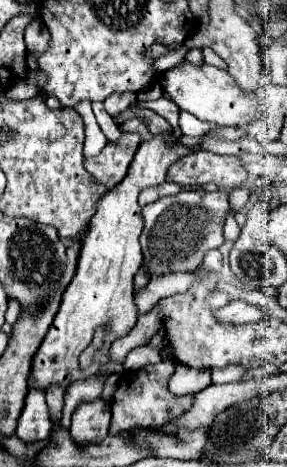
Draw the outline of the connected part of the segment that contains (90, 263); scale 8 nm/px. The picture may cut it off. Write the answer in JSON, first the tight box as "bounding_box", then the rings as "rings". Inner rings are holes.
{"bounding_box":[30,133,202,389],"rings":[[[162,133],[142,141],[124,181],[116,185],[116,189],[104,193],[96,203],[96,213],[92,215],[88,229],[80,241],[76,273],[66,291],[62,293],[60,309],[54,317],[54,323],[50,325],[50,331],[46,333],[38,353],[34,355],[30,385],[40,389],[46,389],[52,383],[68,387],[76,379],[86,379],[106,369],[110,369],[112,373],[122,373],[122,365],[108,363],[108,347],[114,339],[126,335],[138,319],[138,309],[134,303],[134,275],[142,267],[140,233],[144,225],[140,217],[138,195],[146,187],[164,183],[166,171],[174,161],[202,149],[182,145],[178,139],[174,145],[168,145],[166,137],[174,137],[174,133]],[[98,325],[110,325],[112,333],[104,339],[104,349],[96,355],[94,365],[90,365],[88,369],[80,369],[78,357],[90,345],[94,329]]]}

